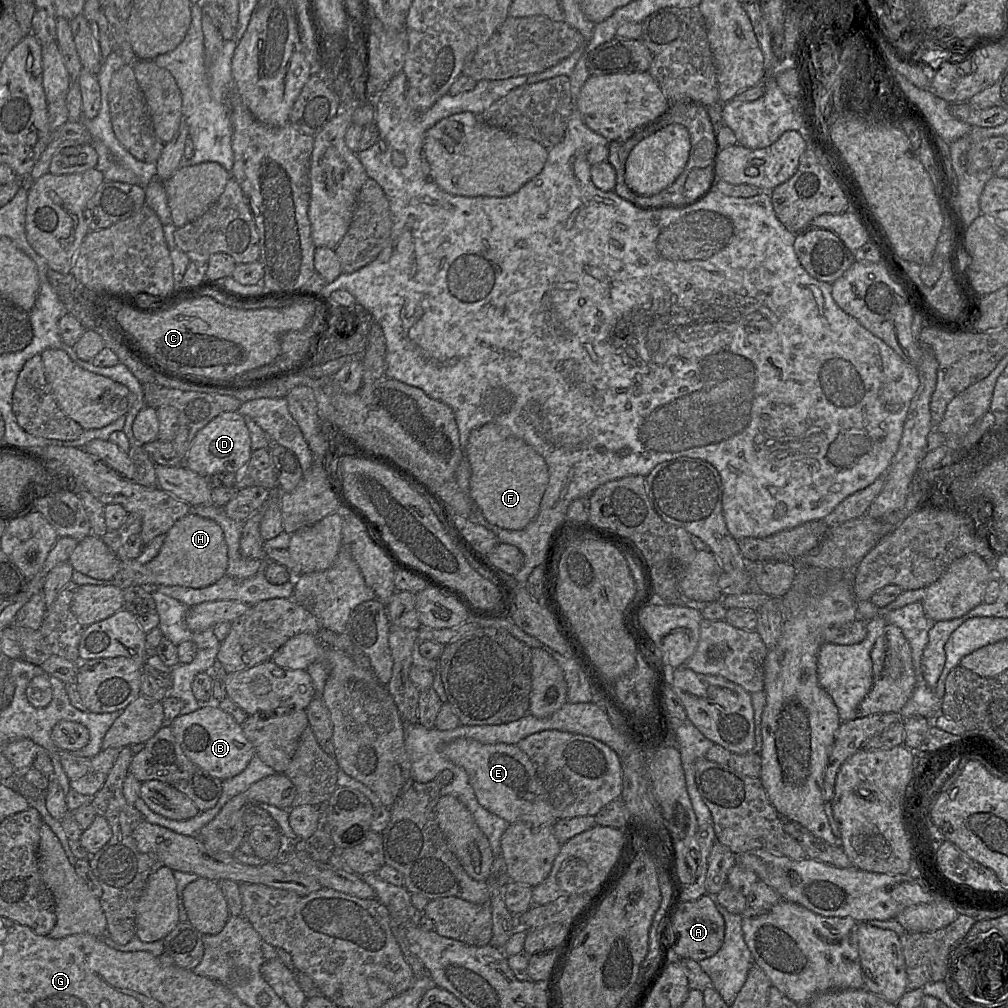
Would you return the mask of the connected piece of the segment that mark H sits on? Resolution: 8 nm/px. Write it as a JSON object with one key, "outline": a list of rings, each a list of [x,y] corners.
{"outline":[[[189,513],[180,518],[166,533],[157,556],[146,564],[136,559],[120,561],[120,570],[115,582],[138,586],[182,586],[203,588],[214,584],[228,567],[227,544],[221,527],[212,519]]]}

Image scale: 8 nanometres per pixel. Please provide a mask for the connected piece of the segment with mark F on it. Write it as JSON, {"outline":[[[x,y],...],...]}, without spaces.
{"outline":[[[488,423],[471,431],[464,456],[470,465],[469,496],[489,523],[507,530],[521,530],[537,516],[549,475],[543,457],[528,444]]]}

